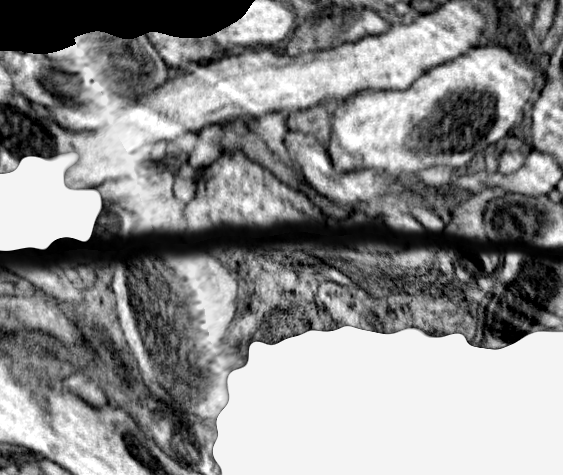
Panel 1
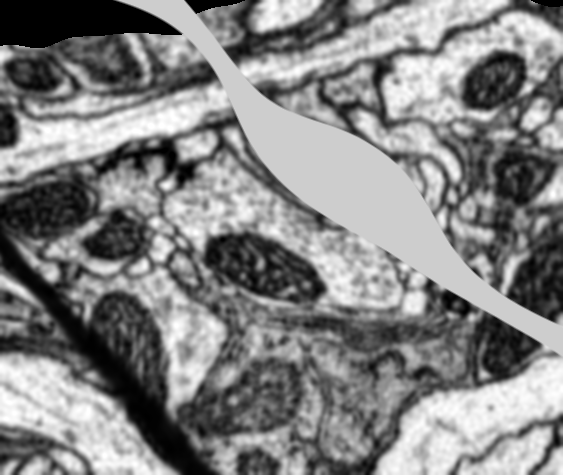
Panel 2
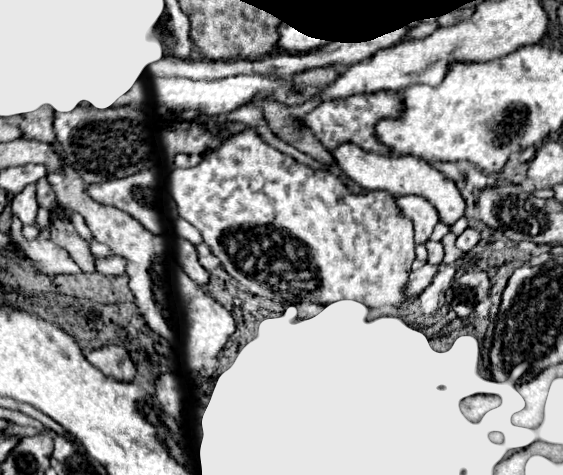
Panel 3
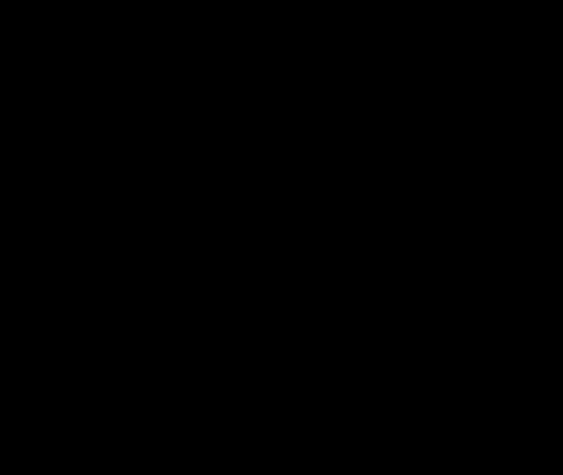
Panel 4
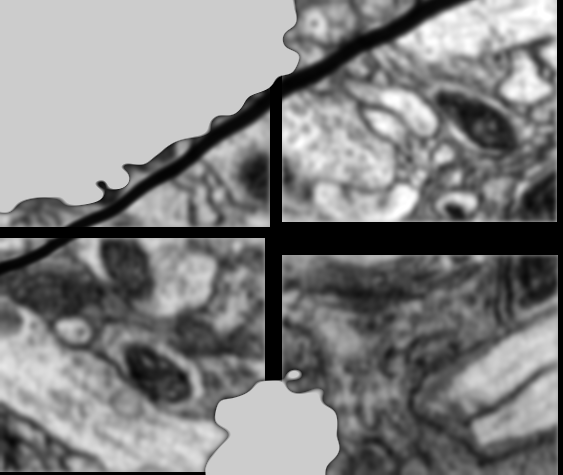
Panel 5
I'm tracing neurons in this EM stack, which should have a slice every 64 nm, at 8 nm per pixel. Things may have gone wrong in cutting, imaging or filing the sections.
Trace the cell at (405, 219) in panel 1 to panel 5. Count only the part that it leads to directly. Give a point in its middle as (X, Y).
(380, 121)

